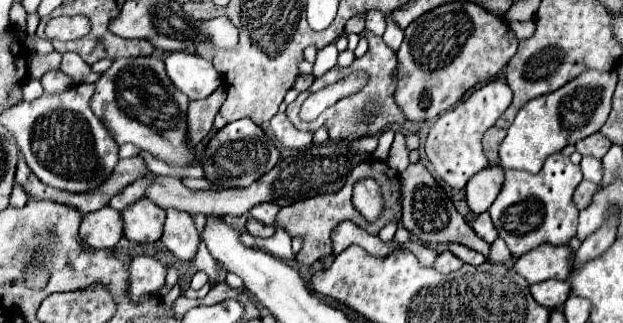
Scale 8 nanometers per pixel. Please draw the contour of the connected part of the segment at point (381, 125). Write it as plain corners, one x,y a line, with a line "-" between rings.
366,32
366,40
368,40
370,48
368,48
368,52
366,52
362,58
356,58
356,60
352,62
352,66
348,66
348,68
334,68
330,74
326,74
326,76
322,76
322,78
318,78
318,80
314,82
314,84
332,82
332,80
344,78
346,74
350,74
350,72
354,72
354,70
366,70
366,72
370,74
370,80
368,80
366,88
364,88
362,92
358,92
358,94
354,94
354,96
348,96
348,98
340,100
338,104
330,106
330,108
324,110
314,122
306,122
306,124
304,124
304,122
300,120
300,116
298,116
298,110
300,110
300,106
302,106
302,102
310,96
310,92
314,92
314,86
310,86
310,90
298,94
298,98
296,98
292,104
288,104
288,118
290,118
290,122
292,122
296,128
314,132
314,130
318,130
318,128
324,126
324,128
328,130
328,134
330,134
332,140
346,140
346,138
374,136
376,132
386,130
390,124
404,124
404,122
406,122
402,110
400,110
400,108
396,106
396,102
394,102
394,90
396,90
396,52
390,50
390,48
384,44
384,40
382,40
380,36
374,36
372,32

